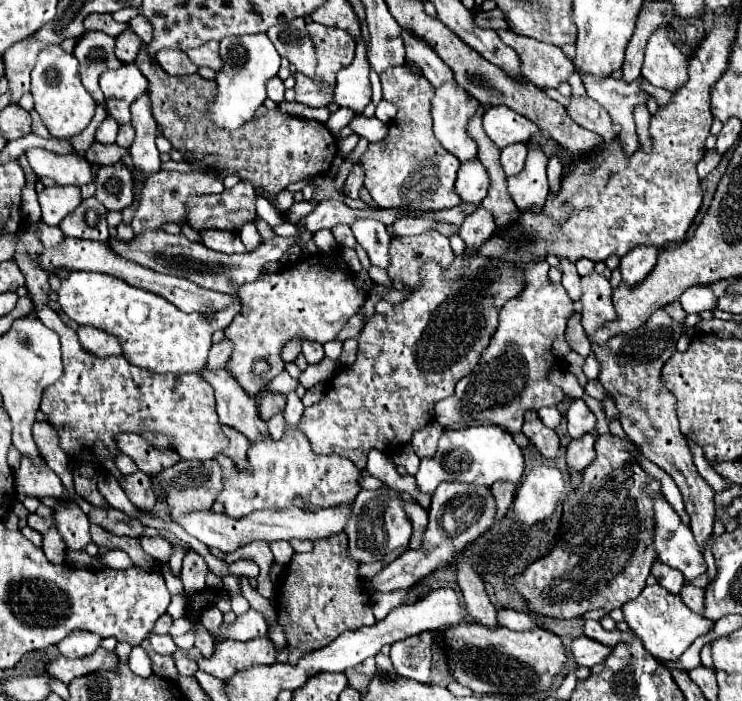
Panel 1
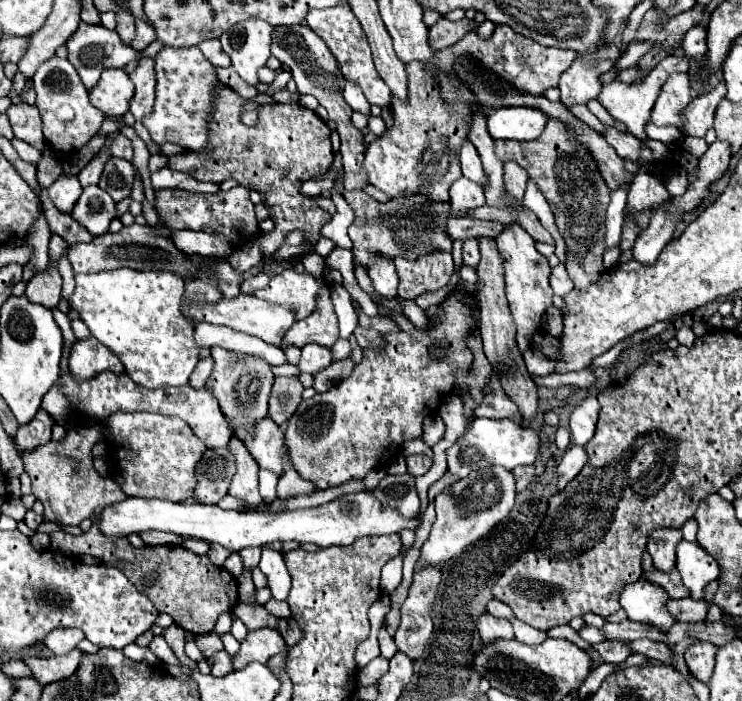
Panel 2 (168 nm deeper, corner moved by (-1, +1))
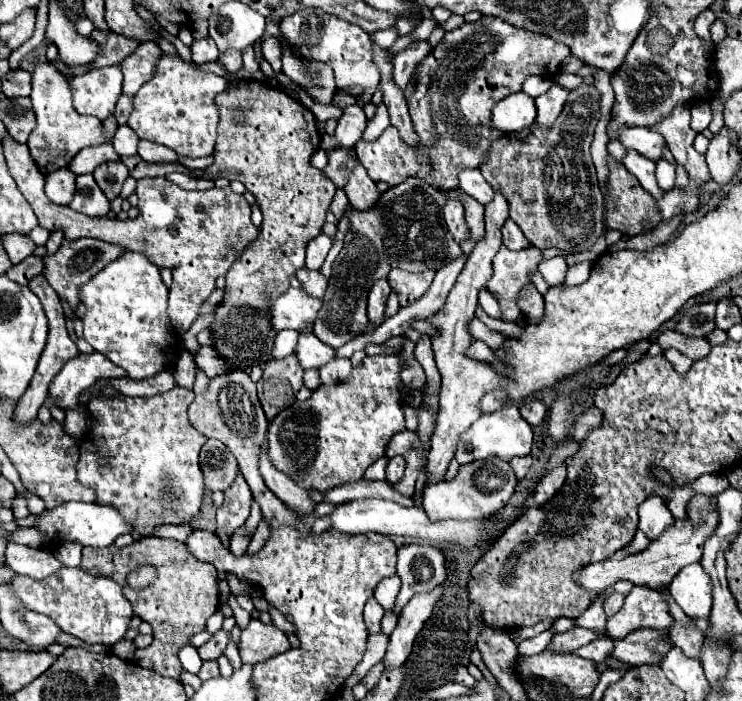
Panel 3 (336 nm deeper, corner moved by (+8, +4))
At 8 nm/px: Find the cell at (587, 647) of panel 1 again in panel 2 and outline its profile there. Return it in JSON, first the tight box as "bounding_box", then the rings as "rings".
{"bounding_box":[592,641,630,665],"rings":[[[606,641],[606,643],[596,643],[596,645],[592,645],[592,649],[602,657],[602,661],[604,663],[614,663],[614,665],[618,665],[618,663],[624,663],[626,661],[626,657],[630,655],[630,651],[628,651],[628,647],[626,645],[622,645],[622,643],[614,643],[614,641]]]}

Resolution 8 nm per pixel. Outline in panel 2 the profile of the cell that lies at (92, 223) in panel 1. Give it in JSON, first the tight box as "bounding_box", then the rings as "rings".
{"bounding_box":[70,185,116,237],"rings":[[[92,185],[92,187],[84,189],[84,193],[76,201],[70,215],[86,231],[90,231],[90,235],[94,235],[94,237],[104,235],[104,233],[108,233],[110,221],[116,217],[116,203],[98,185]]]}

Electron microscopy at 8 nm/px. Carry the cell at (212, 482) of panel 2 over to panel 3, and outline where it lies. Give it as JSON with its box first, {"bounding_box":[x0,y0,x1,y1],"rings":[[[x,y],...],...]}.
{"bounding_box":[199,440,239,492],"rings":[[[207,440],[199,456],[201,470],[205,474],[205,486],[211,492],[227,490],[239,474],[239,466],[231,450],[219,440]]]}

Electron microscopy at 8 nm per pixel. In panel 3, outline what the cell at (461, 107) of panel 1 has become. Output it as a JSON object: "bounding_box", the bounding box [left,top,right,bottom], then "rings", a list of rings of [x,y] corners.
{"bounding_box":[459,170,495,204],"rings":[[[465,170],[459,174],[459,188],[463,188],[469,196],[473,196],[479,204],[489,204],[495,196],[493,188],[487,184],[487,180],[481,176],[479,170]]]}

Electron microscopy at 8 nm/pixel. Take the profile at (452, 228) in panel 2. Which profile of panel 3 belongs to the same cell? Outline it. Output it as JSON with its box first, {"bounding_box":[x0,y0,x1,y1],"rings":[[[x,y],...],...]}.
{"bounding_box":[503,220,531,250],"rings":[[[507,220],[503,226],[503,244],[511,250],[523,250],[523,248],[531,246],[529,240],[525,240],[521,228],[513,220]]]}

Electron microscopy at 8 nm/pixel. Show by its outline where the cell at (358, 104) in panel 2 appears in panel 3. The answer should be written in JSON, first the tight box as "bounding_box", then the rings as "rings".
{"bounding_box":[319,104,367,150],"rings":[[[353,104],[353,106],[347,106],[343,110],[343,116],[339,118],[339,124],[337,124],[337,130],[333,134],[333,138],[323,138],[319,148],[323,150],[331,150],[331,148],[353,148],[359,140],[361,140],[361,134],[367,126],[367,118],[365,118],[365,112],[361,106]]]}

